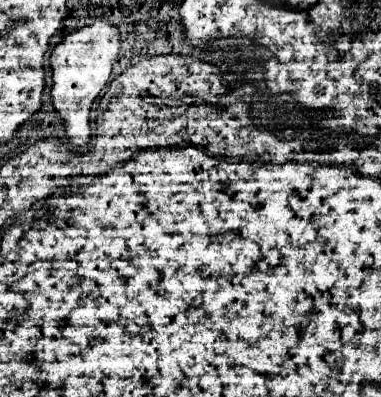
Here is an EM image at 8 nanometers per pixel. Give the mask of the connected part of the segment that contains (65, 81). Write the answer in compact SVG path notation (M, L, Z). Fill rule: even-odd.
M95 16L89 26L65 34L61 44L55 46L51 54L53 86L51 102L67 124L67 136L75 146L83 146L89 140L89 116L95 98L107 86L113 62L121 50L121 32L109 22L107 16Z

